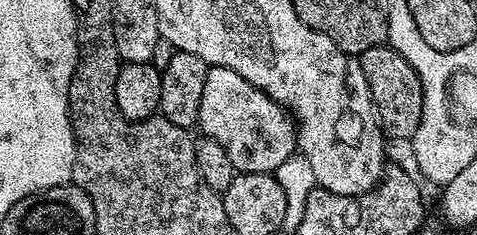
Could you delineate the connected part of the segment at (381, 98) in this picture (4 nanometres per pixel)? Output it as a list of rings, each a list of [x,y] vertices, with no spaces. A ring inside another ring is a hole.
[[[386,43],[361,53],[360,61],[362,61],[363,77],[361,80],[372,102],[377,124],[387,138],[395,137],[396,140],[405,142],[413,136],[416,127],[420,127],[420,115],[424,107],[424,95],[418,72],[404,59],[404,56],[398,54]]]

